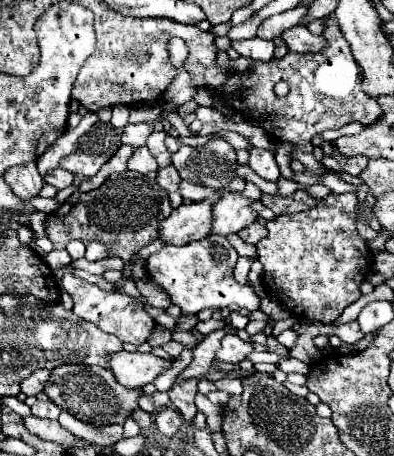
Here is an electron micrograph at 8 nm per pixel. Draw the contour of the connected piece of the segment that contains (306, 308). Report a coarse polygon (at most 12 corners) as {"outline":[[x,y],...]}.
{"outline":[[355,193],[267,221],[263,283],[335,323],[371,273]]}

